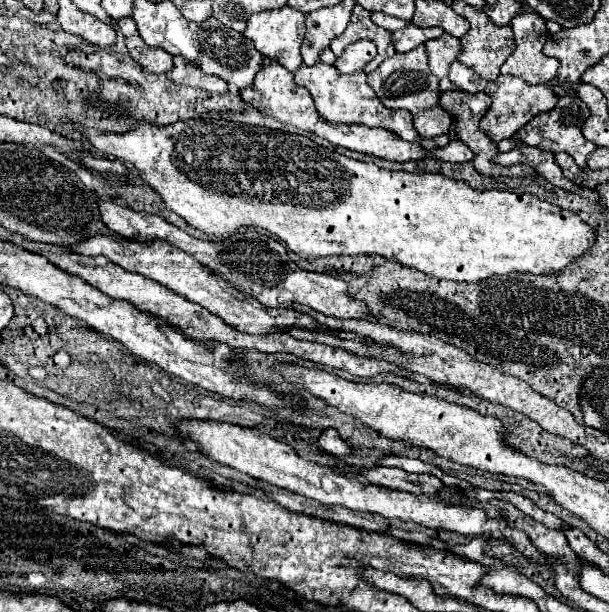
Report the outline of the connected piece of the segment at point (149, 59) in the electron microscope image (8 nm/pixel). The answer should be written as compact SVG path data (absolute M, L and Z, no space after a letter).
M121 18L119 20L119 30L125 36L125 44L129 54L133 56L135 62L139 62L143 66L143 70L147 72L169 72L173 68L173 56L167 54L165 50L157 50L157 48L149 48L143 38L137 32L137 26L131 18Z

